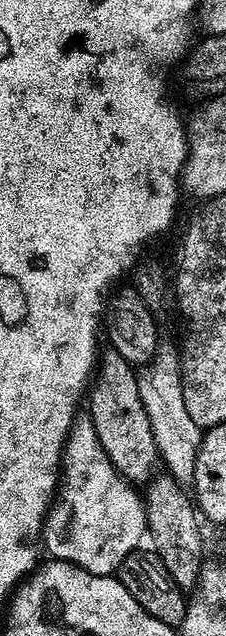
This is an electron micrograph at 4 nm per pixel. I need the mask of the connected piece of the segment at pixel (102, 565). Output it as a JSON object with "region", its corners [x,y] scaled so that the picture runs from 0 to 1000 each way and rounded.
{"region":[[[350,654],[292,686],[248,780],[204,803],[204,818],[186,821],[177,851],[199,868],[208,863],[226,877],[310,882],[434,904],[491,906],[535,890],[544,879],[615,862],[628,844],[637,851],[655,838],[646,797],[633,783],[593,769],[597,764],[540,752],[513,734],[496,734],[478,715],[460,715],[460,703],[442,703],[442,690],[425,690],[425,671],[398,664],[394,654]]]}

